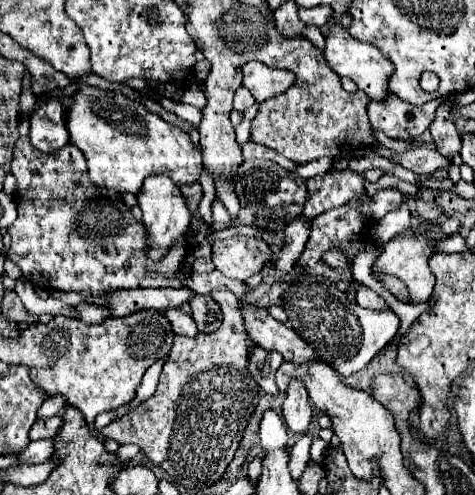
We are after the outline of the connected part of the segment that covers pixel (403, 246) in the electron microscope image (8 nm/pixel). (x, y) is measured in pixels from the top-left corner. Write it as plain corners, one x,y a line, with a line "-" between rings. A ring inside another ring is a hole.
433,226
429,228
427,234
415,234
413,230
407,230
407,232
401,232
395,236
395,240
389,240
385,244
385,250
381,252
381,256
375,260
373,264
373,270
377,274
391,274
391,276
397,276
409,290
409,302
411,304
419,304
419,302
427,302
431,292
433,292
433,286
435,286
435,276
431,274
429,266
427,266
427,260
429,256
433,254
429,242
433,240
439,240
443,238
445,234

